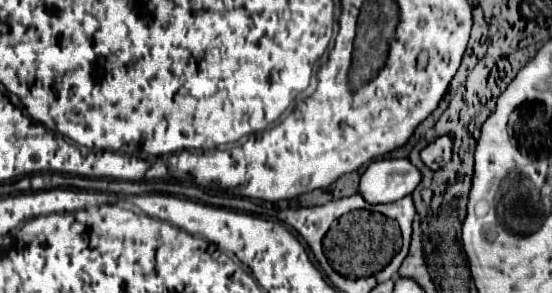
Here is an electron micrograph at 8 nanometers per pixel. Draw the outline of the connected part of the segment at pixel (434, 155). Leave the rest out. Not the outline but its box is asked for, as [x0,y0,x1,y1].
[420,137,452,171]

